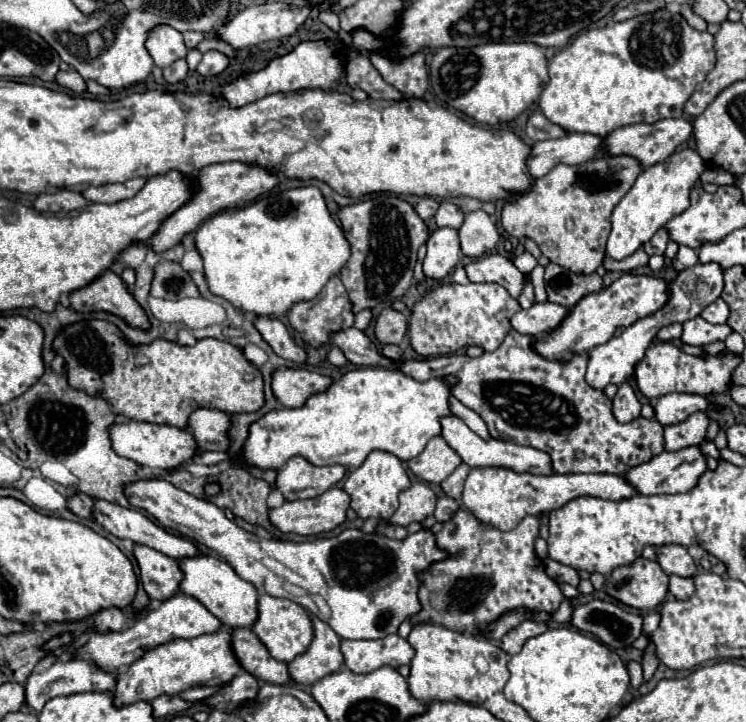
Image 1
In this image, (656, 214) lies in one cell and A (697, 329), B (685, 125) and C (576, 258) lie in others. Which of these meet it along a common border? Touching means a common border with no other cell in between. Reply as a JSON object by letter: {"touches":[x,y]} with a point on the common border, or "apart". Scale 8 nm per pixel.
{"A":"apart","B":{"touches":[664,160]},"C":{"touches":[614,208]}}

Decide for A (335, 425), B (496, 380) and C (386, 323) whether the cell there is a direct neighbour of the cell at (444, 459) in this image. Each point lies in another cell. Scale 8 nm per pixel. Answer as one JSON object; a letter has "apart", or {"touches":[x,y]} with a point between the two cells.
{"A":{"touches":[424,448]},"B":"apart","C":"apart"}

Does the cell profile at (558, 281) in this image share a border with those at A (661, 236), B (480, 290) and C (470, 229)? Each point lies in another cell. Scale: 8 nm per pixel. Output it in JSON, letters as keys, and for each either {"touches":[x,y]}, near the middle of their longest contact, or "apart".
{"A":"apart","B":"apart","C":"apart"}

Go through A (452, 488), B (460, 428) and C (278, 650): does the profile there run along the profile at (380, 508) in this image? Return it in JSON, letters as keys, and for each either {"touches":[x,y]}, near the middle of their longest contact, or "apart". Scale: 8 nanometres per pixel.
{"A":"apart","B":"apart","C":"apart"}

